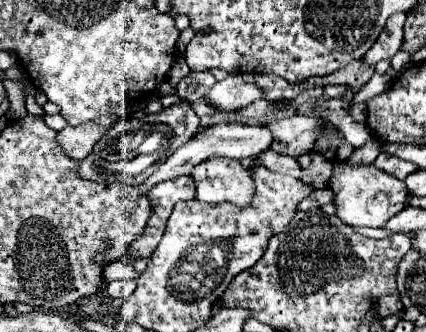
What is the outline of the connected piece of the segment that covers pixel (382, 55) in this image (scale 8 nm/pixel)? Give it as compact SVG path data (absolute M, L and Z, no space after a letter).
M391 16L385 24L385 32L381 32L381 36L373 44L373 48L361 58L361 62L365 66L375 66L379 60L391 60L395 56L395 52L401 50L403 24L405 24L405 18Z

